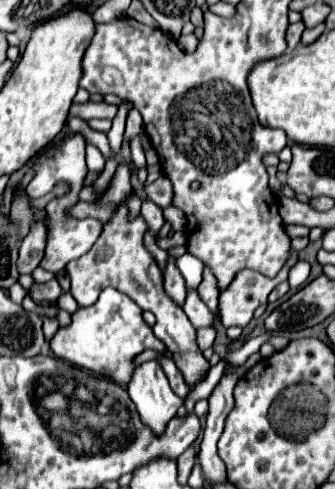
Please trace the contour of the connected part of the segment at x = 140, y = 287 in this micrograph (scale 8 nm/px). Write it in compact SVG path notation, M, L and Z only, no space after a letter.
M121 204L109 222L103 222L103 230L91 250L83 254L77 260L71 260L67 264L67 274L71 278L71 294L79 302L79 306L91 306L97 302L103 288L113 286L115 290L127 294L131 300L135 300L143 310L149 310L155 314L157 322L153 326L155 336L165 342L165 346L173 352L175 364L183 372L187 384L195 386L201 382L209 370L209 362L203 358L201 350L195 344L195 328L187 320L187 314L175 300L171 300L163 288L163 274L153 258L153 254L145 246L145 234L149 226L141 214L135 218L129 218L127 204Z

